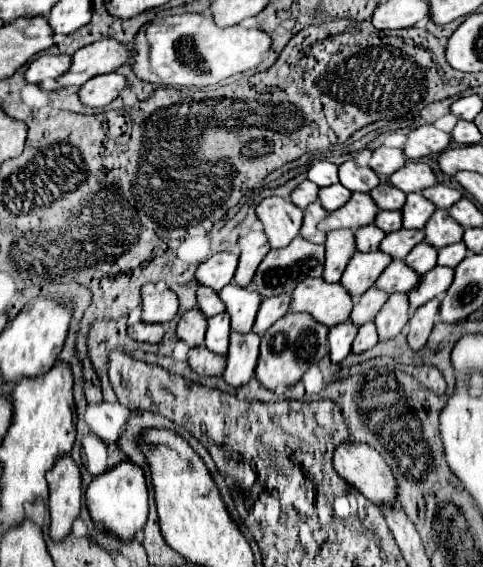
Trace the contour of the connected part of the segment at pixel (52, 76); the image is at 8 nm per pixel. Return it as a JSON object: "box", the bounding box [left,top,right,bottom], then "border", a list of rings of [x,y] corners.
{"box":[26,54,72,84],"border":[[[44,54],[32,60],[32,64],[26,70],[26,80],[32,84],[40,84],[44,80],[56,80],[70,68],[72,56],[58,56],[58,54]]]}

